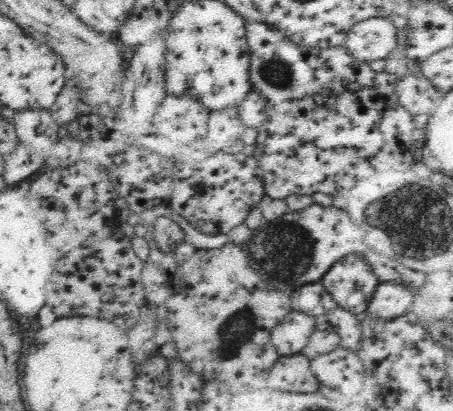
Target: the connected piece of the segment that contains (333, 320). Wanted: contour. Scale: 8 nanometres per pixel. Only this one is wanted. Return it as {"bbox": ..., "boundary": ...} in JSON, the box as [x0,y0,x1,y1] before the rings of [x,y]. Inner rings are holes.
{"bbox":[322,310,362,353],"boundary":[[[348,310],[331,312],[322,325],[334,325],[339,339],[342,341],[340,349],[350,349],[356,353],[361,350],[362,324],[359,324],[359,316]]]}

